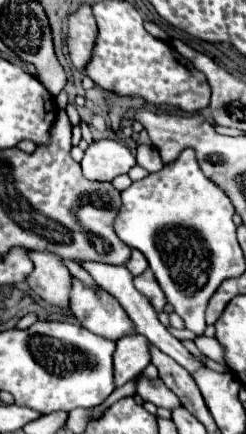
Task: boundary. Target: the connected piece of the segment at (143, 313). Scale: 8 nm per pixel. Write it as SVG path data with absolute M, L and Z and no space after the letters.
M80 262L80 264L84 264L84 268L90 272L90 276L94 276L94 280L98 280L98 284L100 284L106 292L110 292L110 294L122 304L122 308L126 310L126 314L134 320L134 326L138 328L138 334L146 336L154 346L158 346L164 354L168 354L170 358L174 358L174 360L176 360L180 366L184 366L190 374L194 374L196 370L204 368L204 364L202 364L200 360L196 360L196 358L182 346L182 342L176 340L176 338L168 332L168 328L158 320L158 314L154 312L152 304L132 286L132 274L130 274L130 270L128 270L126 266L108 266L108 264L100 264L100 262Z

